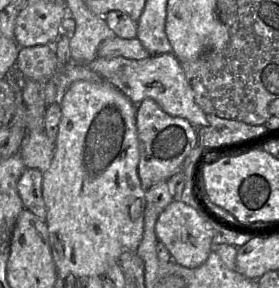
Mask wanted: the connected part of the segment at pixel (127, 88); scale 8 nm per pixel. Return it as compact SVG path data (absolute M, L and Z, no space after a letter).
M173 53L149 56L142 60L98 57L86 66L122 91L135 105L144 99L152 99L167 114L184 118L196 128L208 124L205 112L195 102L193 90L186 79L181 62Z

